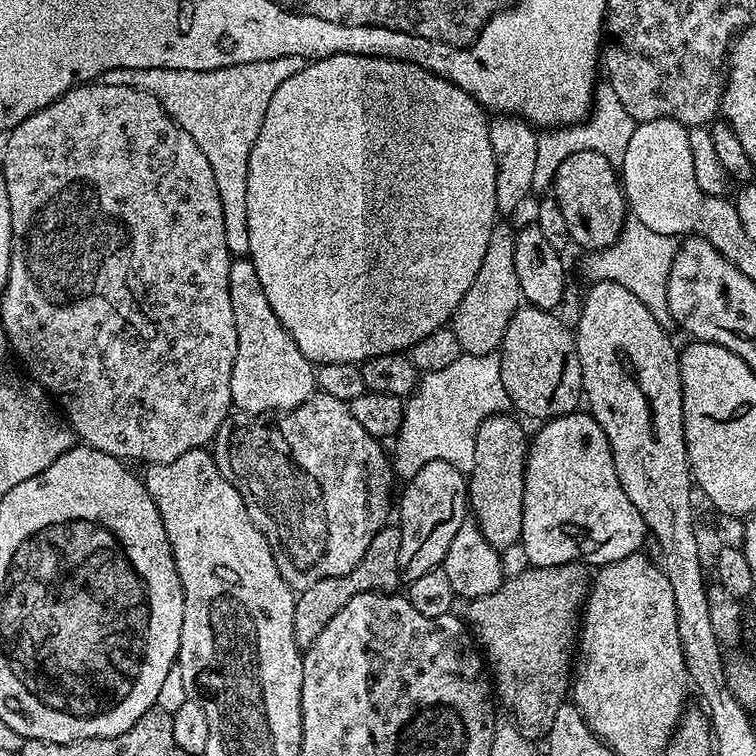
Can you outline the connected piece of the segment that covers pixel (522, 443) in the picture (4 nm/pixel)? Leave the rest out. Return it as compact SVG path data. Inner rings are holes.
M508 414L490 416L478 426L474 468L466 476L467 507L482 534L486 534L486 542L498 550L519 544L522 534L524 463L530 440L527 435L524 437L521 421L510 417Z

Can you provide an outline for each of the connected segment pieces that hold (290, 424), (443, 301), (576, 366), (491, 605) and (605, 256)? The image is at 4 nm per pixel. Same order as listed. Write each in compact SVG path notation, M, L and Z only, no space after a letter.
M321 391L293 412L249 416L237 411L222 422L214 441L218 470L242 494L254 526L262 530L282 578L293 590L314 586L322 578L350 574L362 562L362 554L366 554L374 534L389 523L388 507L394 504L394 473L383 446L362 428L345 401Z
M335 52L332 56L322 56L305 63L294 78L286 78L274 90L274 98L270 98L270 106L266 106L266 118L262 118L262 126L258 130L258 138L250 150L248 159L248 177L246 178L246 226L250 226L250 250L248 256L252 265L258 270L258 278L262 282L262 290L266 290L266 298L270 298L270 306L274 314L278 316L278 322L294 338L298 350L306 359L311 360L313 365L329 364L330 362L346 362L347 364L361 365L370 358L378 358L382 354L391 352L400 354L414 346L414 342L422 342L426 334L434 334L434 330L445 327L451 321L456 312L458 302L470 290L470 282L474 282L474 274L478 274L478 266L482 266L482 258L486 258L486 242L490 242L490 230L498 223L496 211L496 195L494 194L494 178L496 167L494 166L493 151L490 150L490 134L488 133L489 117L486 109L476 101L466 90L454 86L446 78L434 74L417 64L411 64L405 60L394 60L386 56L373 56L358 52Z
M521 303L510 318L498 349L498 375L504 395L508 396L511 407L521 412L521 417L533 416L536 422L565 416L577 411L582 404L584 383L576 338L573 329L569 325L567 328L556 315L555 311Z
M575 560L558 566L529 566L522 574L509 576L494 594L482 594L482 598L467 605L466 623L478 645L490 673L495 695L508 707L507 715L520 728L527 740L536 742L547 737L554 726L554 714L558 706L566 703L570 692L570 669L578 648L578 633L582 627L582 605L590 591L589 565Z
M635 218L625 219L620 237L609 248L592 250L584 260L584 272L589 281L609 280L618 282L618 286L626 286L654 318L658 318L658 326L669 330L676 328L676 320L670 314L670 306L666 302L666 282L670 278L670 266L674 262L674 254L678 247L675 236L658 234L658 230L650 230L650 226L642 226Z

